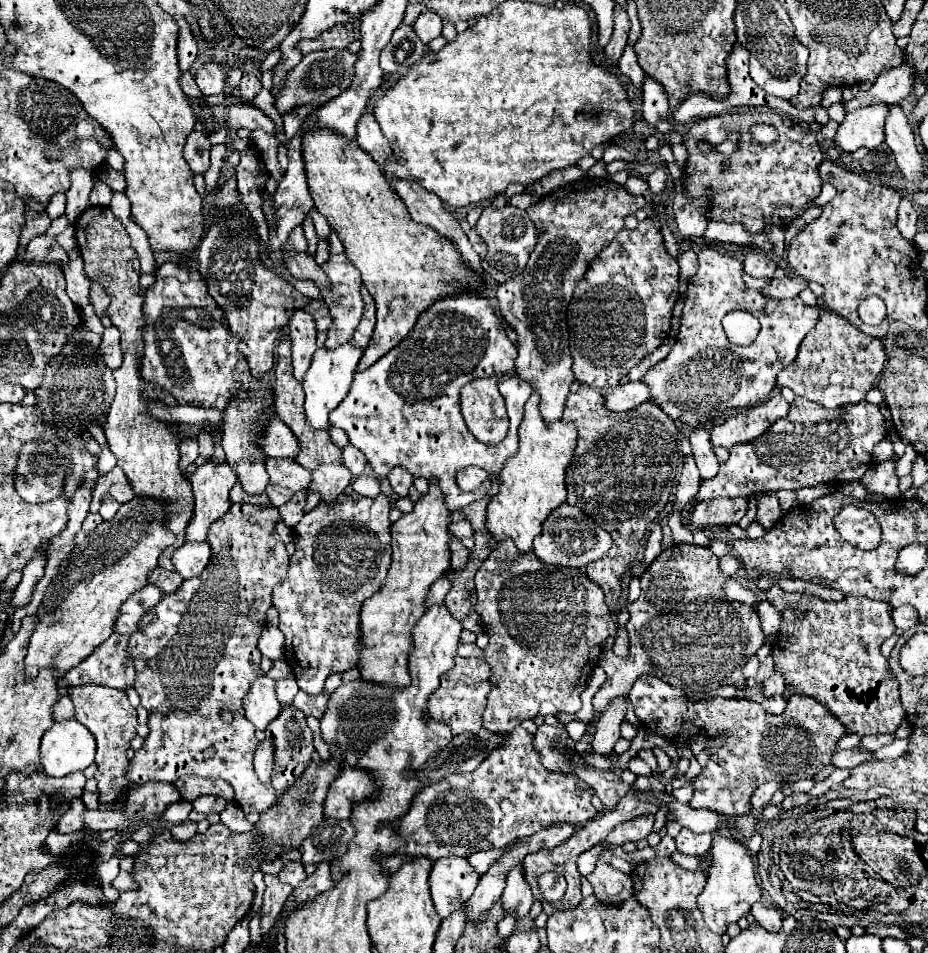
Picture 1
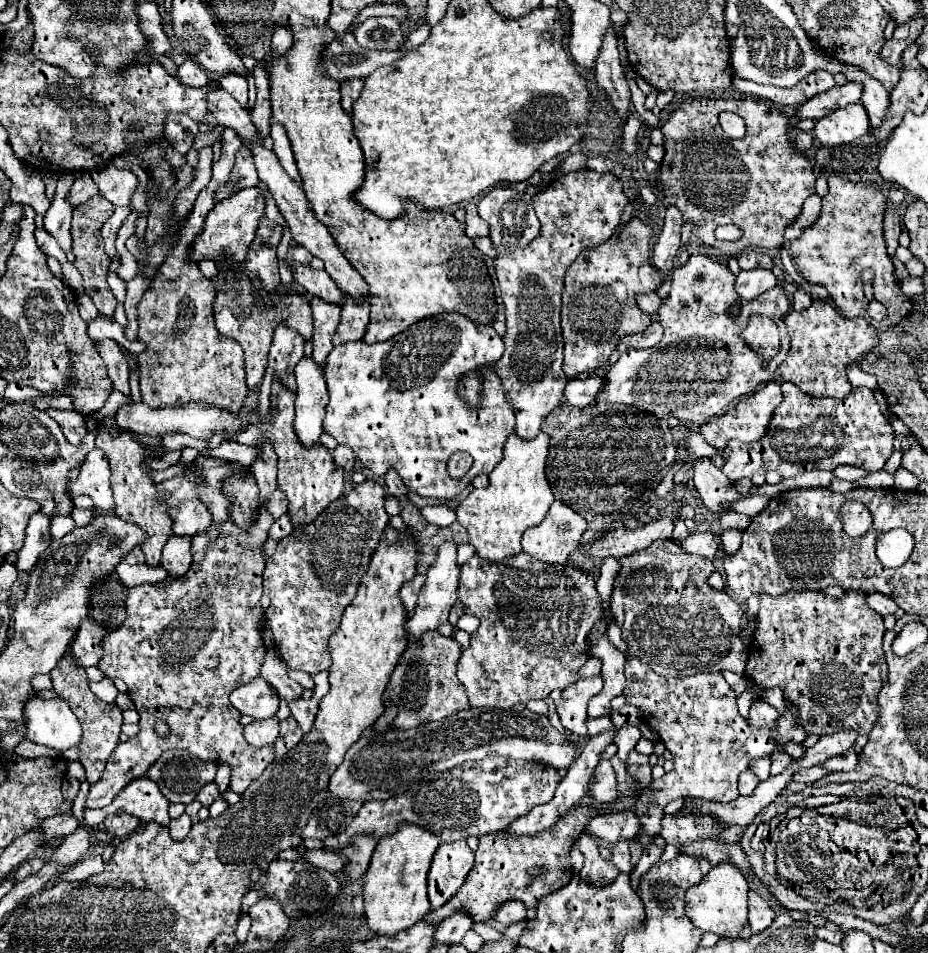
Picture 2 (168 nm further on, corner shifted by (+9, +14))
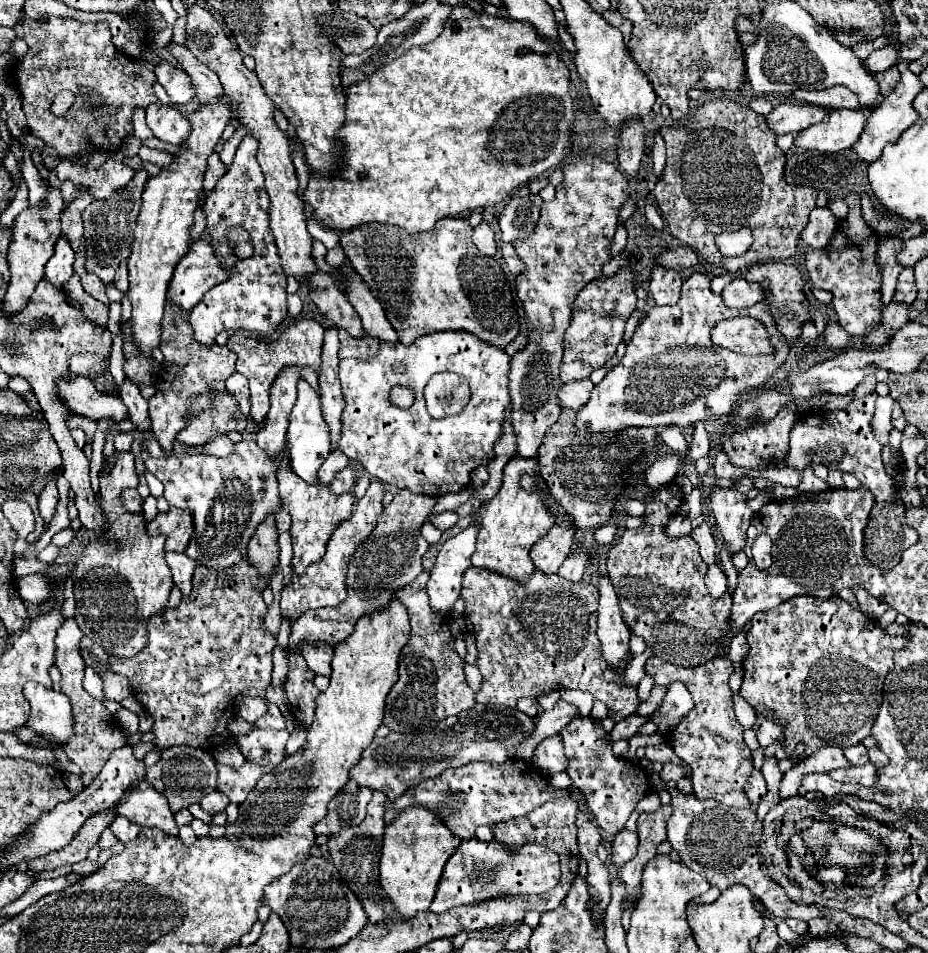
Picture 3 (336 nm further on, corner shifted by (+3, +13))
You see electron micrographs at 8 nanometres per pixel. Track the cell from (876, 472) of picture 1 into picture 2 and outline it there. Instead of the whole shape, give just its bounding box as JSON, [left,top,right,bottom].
[835,466,869,482]

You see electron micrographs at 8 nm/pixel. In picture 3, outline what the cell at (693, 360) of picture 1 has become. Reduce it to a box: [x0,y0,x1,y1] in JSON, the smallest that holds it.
[575,273,791,433]

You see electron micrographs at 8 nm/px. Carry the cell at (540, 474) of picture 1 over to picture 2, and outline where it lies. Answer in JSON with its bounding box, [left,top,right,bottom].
[457,432,555,562]

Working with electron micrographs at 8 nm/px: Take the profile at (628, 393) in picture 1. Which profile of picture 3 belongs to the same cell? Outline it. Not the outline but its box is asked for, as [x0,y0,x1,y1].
[557,379,595,411]

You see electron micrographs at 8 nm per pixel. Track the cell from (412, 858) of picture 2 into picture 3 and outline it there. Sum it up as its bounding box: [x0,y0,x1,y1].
[381,807,461,919]

